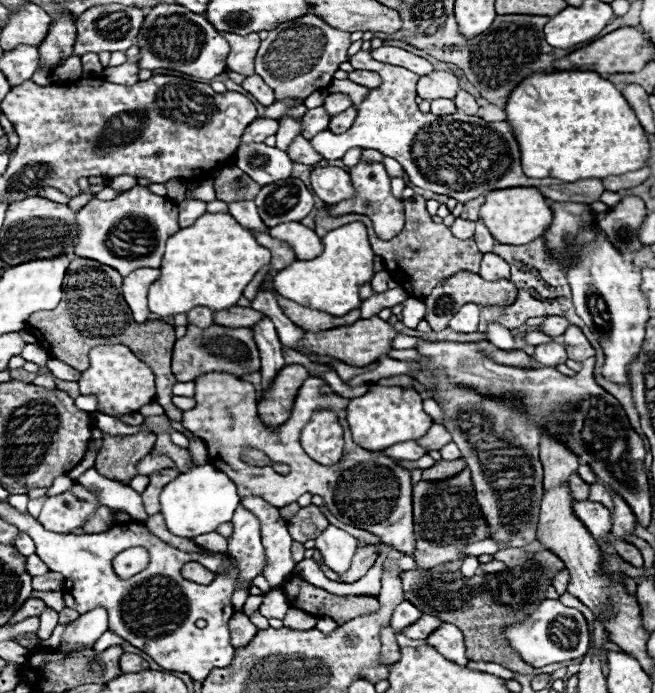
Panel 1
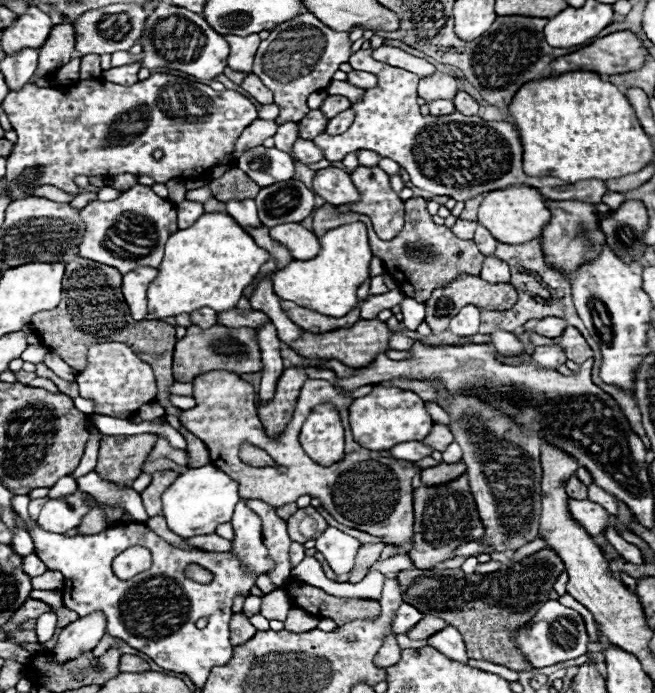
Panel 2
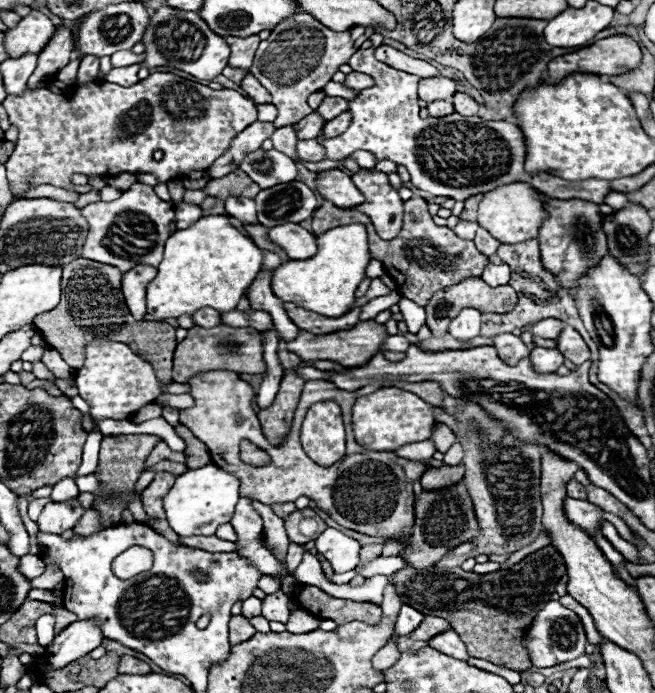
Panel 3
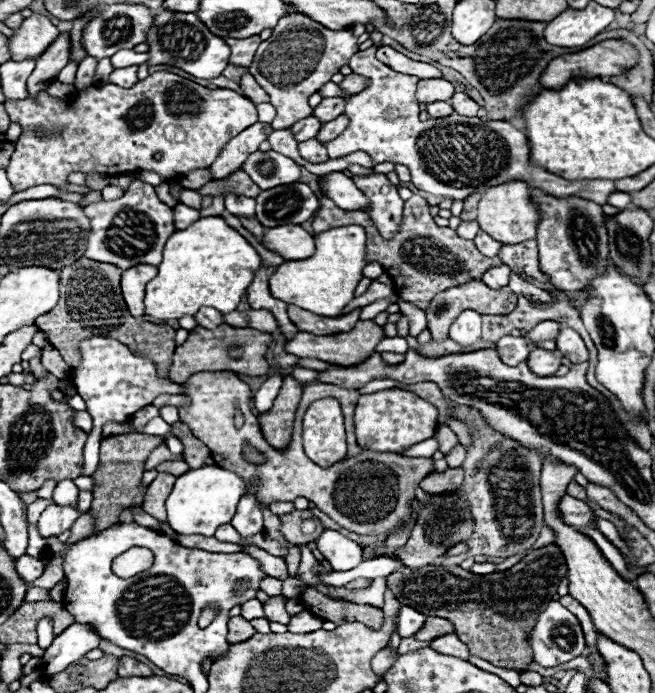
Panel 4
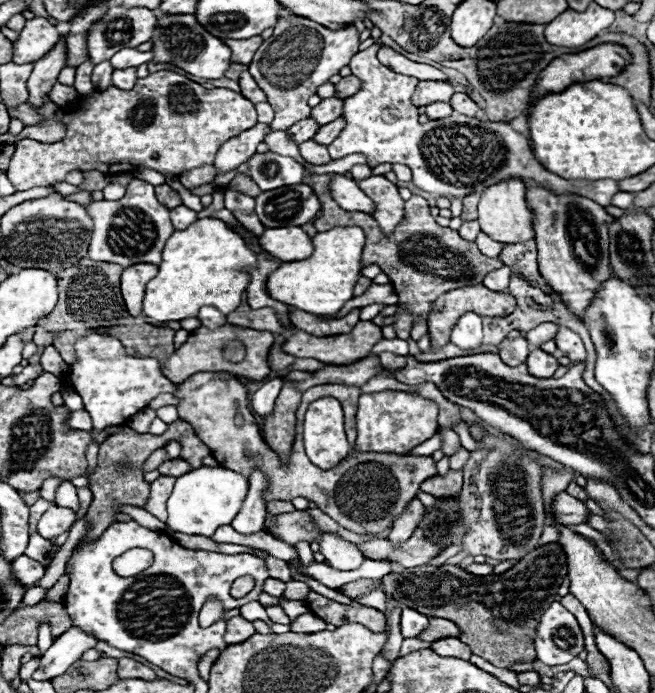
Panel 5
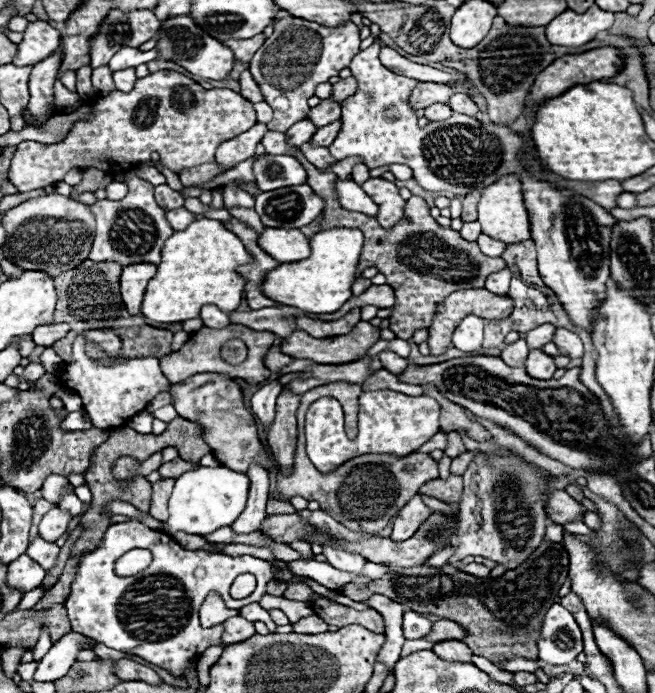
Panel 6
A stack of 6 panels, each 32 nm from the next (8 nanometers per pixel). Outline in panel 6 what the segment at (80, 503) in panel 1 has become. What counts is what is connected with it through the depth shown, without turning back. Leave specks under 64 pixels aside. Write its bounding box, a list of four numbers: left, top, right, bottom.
[38,506,72,542]

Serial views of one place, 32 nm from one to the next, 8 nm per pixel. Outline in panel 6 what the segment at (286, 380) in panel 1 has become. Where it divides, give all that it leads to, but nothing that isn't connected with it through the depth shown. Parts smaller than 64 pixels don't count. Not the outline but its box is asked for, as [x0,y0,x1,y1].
[268,388,300,472]

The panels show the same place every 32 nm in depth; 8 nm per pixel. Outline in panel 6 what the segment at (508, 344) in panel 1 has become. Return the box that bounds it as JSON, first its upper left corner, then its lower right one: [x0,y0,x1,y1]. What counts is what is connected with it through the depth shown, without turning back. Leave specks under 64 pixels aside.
[500,338,528,366]

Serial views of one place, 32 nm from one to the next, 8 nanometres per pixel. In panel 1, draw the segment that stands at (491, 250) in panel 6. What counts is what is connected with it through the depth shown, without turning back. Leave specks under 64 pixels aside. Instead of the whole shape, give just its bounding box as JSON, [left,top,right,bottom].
[474,220,496,252]

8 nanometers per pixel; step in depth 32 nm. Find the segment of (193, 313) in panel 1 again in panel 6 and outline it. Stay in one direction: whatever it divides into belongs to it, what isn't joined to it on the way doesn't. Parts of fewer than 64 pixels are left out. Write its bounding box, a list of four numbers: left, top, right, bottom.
[200,306,230,328]

